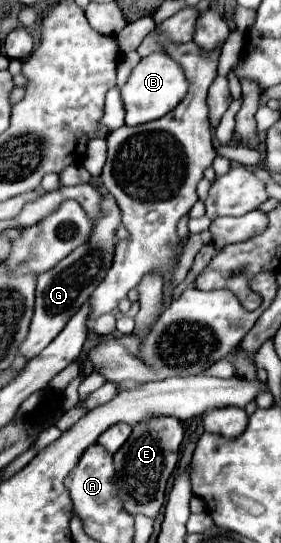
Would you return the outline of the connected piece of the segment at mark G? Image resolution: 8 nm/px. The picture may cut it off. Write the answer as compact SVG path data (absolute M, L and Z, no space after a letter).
M106 195L102 201L104 215L96 221L94 235L88 243L72 251L68 257L64 257L56 267L50 271L38 275L38 287L36 287L36 305L34 315L30 321L28 335L18 349L18 355L24 359L34 359L68 323L68 319L82 307L82 303L92 295L92 291L100 285L100 281L106 277L112 257L114 257L114 245L116 245L116 227L120 225L120 211L112 195Z

